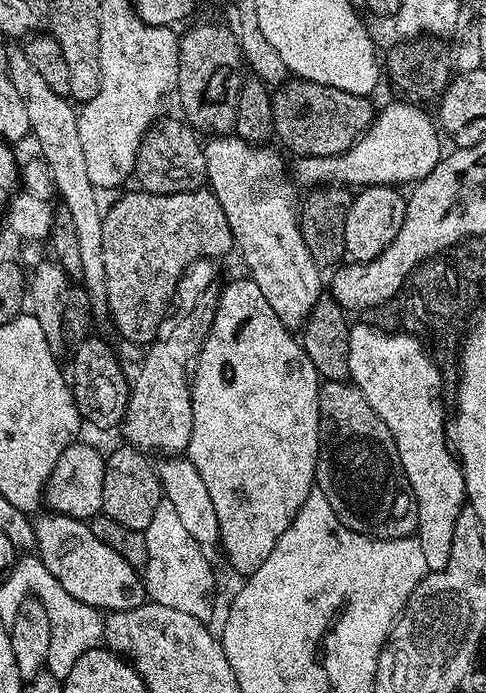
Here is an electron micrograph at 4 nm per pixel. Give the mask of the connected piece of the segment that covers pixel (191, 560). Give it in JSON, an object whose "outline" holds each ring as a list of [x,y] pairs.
{"outline":[[[161,502],[150,518],[150,526],[143,532],[148,543],[148,565],[142,570],[142,579],[150,589],[151,603],[182,610],[202,621],[212,612],[212,591],[216,588],[216,576],[207,555],[190,538],[186,526],[178,519],[178,510],[167,502]]]}

